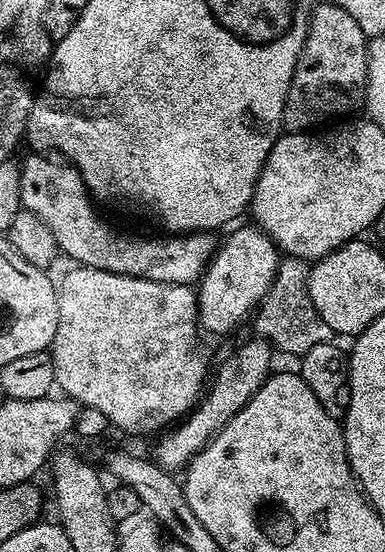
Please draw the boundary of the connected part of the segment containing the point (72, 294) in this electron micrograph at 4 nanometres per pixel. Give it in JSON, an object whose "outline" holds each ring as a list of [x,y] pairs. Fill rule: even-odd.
{"outline":[[[85,265],[72,267],[58,281],[58,331],[54,331],[50,346],[59,392],[81,407],[102,411],[109,426],[116,428],[117,425],[128,433],[158,429],[183,418],[199,402],[209,376],[200,341],[196,338],[196,294],[192,285],[158,283],[145,277],[118,275]]]}

